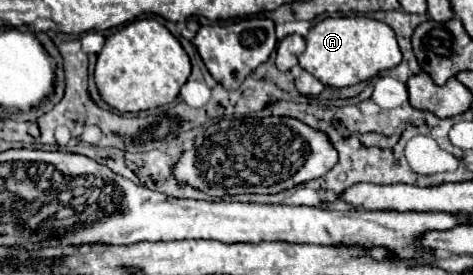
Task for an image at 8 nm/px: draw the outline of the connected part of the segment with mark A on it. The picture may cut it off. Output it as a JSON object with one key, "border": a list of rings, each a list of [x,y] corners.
{"border":[[[369,17],[323,19],[309,29],[307,49],[299,55],[299,65],[329,87],[349,87],[373,79],[379,71],[401,63],[401,49],[389,25]]]}

